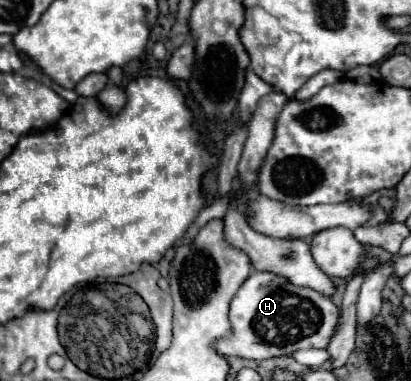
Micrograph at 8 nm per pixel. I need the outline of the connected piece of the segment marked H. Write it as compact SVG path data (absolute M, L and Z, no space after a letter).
M252 273L232 299L232 333L224 341L218 341L218 349L228 357L240 355L248 359L272 359L312 347L326 349L338 319L340 309L328 297L320 297L312 289L294 287L284 277L272 273Z

